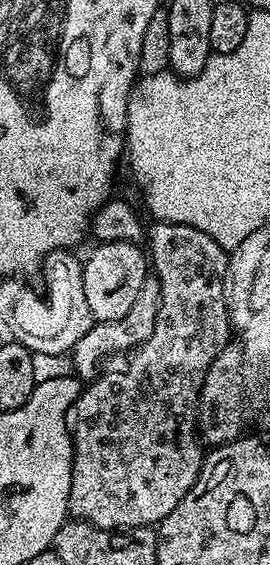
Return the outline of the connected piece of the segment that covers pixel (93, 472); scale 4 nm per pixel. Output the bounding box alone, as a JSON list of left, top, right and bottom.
[68,220,230,530]

